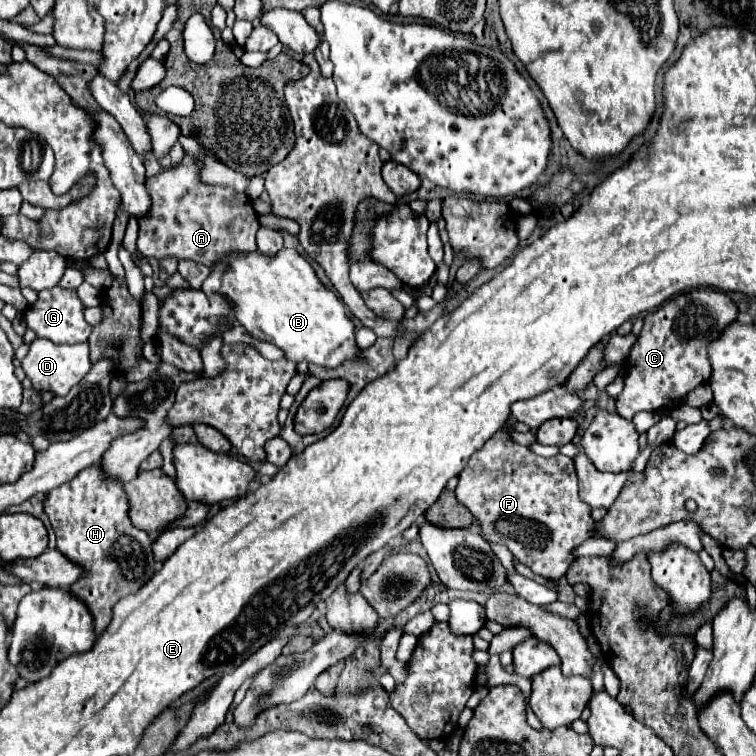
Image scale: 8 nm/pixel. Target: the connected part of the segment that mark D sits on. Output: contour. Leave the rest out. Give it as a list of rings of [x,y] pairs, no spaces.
[[[35,338],[29,354],[21,360],[21,368],[25,370],[27,378],[33,382],[35,392],[49,390],[53,396],[65,396],[81,378],[89,372],[89,344],[73,344],[73,346],[57,346],[45,338]]]

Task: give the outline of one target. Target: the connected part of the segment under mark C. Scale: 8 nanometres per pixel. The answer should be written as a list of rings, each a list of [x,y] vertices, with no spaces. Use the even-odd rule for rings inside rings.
[[[713,288],[679,294],[655,312],[649,312],[627,360],[625,388],[615,398],[617,414],[631,420],[640,411],[658,411],[662,407],[668,411],[679,406],[691,390],[709,380],[707,344],[733,320],[737,320],[737,306],[727,294]]]

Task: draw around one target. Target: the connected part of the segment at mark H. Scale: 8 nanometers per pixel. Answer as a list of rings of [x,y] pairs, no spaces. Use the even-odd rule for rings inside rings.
[[[99,464],[81,470],[71,482],[51,490],[43,506],[57,536],[57,550],[89,570],[69,590],[89,606],[95,620],[95,634],[101,634],[111,622],[113,606],[123,596],[137,592],[155,574],[151,538],[131,524],[123,482],[109,478]]]

